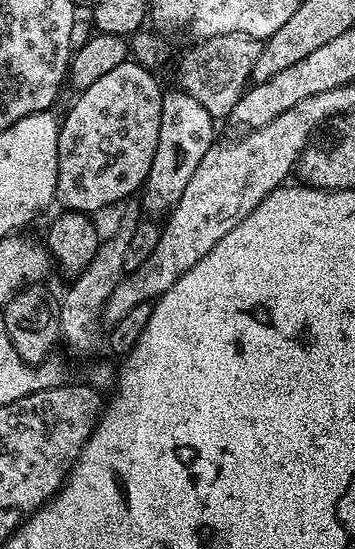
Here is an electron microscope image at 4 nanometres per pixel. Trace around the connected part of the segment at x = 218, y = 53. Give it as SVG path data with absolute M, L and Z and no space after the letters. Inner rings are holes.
M226 32L202 38L191 43L193 46L180 58L176 66L179 89L194 96L213 120L227 119L234 104L243 96L250 85L252 69L261 55L264 42L246 32Z

